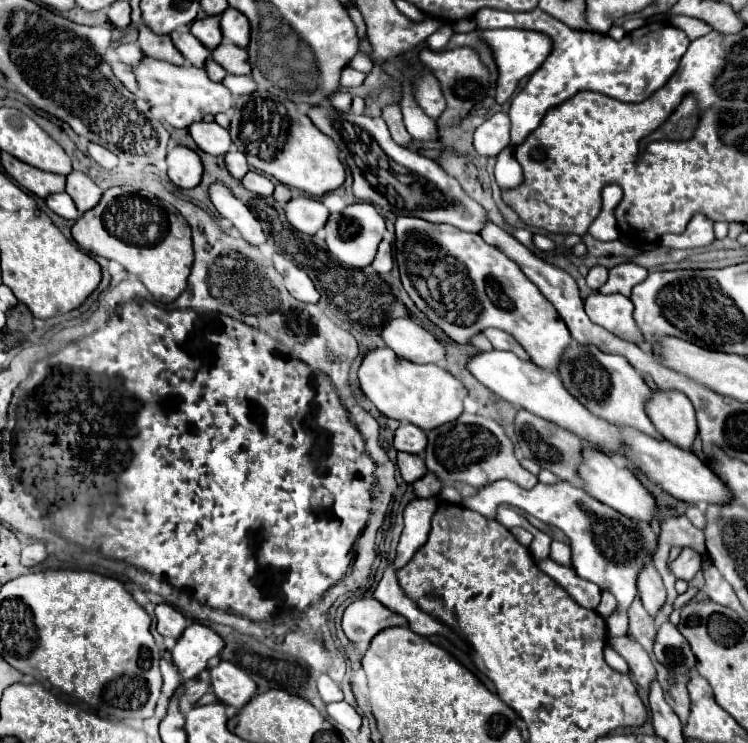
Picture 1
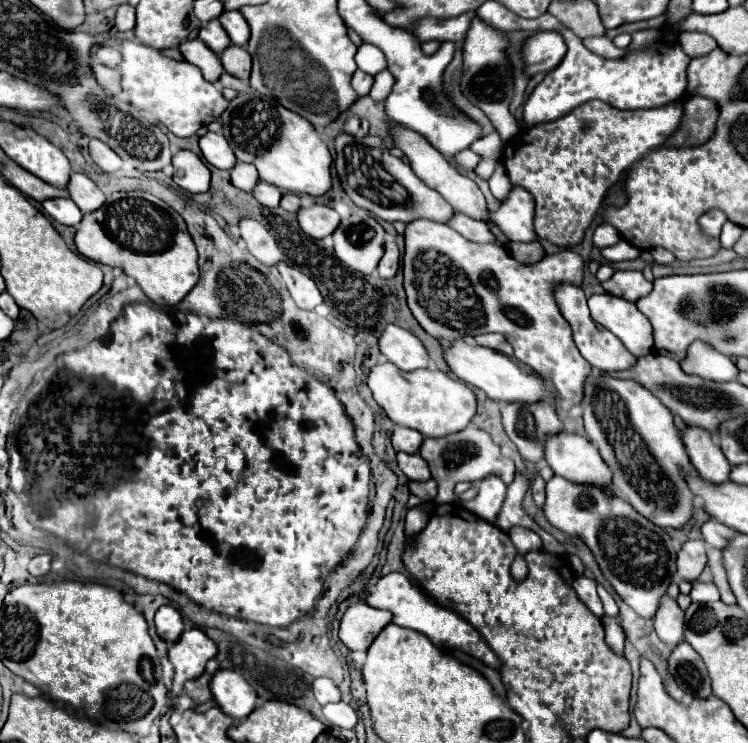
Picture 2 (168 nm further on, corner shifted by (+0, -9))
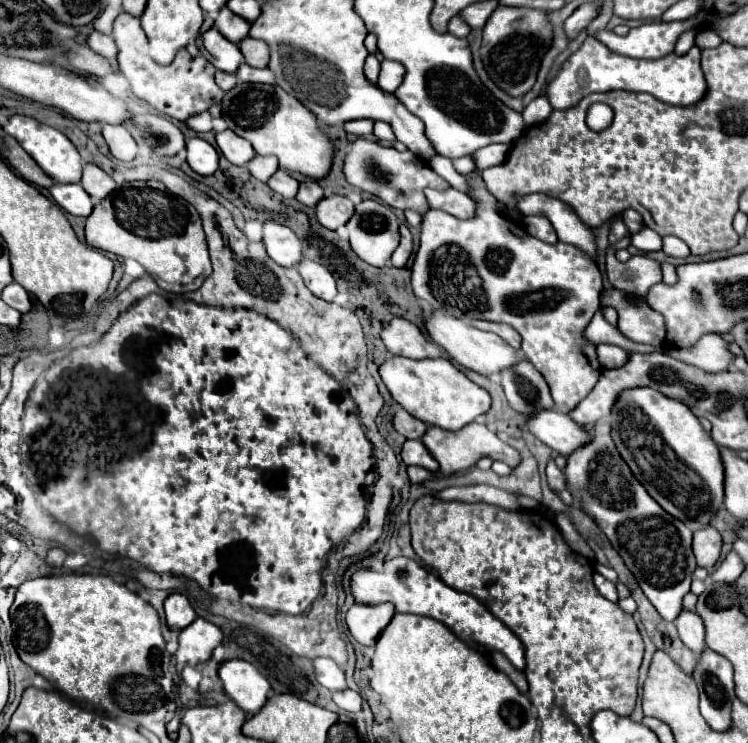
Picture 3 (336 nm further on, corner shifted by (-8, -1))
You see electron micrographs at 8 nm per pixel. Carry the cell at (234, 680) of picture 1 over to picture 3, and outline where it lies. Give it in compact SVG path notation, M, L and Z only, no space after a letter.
M243 659L221 663L219 679L229 699L233 699L245 713L251 715L255 715L265 705L271 691L269 681L257 671L257 667Z

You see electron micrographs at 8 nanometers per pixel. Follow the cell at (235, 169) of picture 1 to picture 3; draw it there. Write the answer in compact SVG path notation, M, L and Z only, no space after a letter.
M255 155L255 157L247 163L247 169L249 169L249 173L251 173L255 179L267 183L269 177L279 169L279 165L277 165L277 159L275 159L275 157Z

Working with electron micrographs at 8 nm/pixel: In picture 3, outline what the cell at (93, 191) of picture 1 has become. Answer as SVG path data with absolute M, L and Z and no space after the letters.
M87 163L83 165L83 177L81 177L81 187L89 193L93 203L99 203L103 197L107 197L117 185L115 181L97 165Z

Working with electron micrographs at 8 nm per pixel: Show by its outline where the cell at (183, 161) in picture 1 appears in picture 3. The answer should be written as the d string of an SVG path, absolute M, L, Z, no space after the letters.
M187 139L187 163L199 175L213 175L219 167L217 151L203 139Z

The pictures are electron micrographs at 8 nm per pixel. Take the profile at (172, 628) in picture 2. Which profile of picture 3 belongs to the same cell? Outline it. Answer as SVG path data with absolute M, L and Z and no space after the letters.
M171 593L165 599L165 617L167 617L167 627L171 631L181 631L187 625L191 625L191 621L197 619L189 599L181 593Z

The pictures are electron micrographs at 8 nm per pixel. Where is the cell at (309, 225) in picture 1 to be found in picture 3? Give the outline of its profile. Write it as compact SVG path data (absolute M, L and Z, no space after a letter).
M331 195L331 197L325 197L317 203L315 215L323 227L335 231L351 219L353 203L343 195Z

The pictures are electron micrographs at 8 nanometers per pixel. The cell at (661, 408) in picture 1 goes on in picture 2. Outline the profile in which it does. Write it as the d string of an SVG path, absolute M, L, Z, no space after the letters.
M687 425L687 429L683 431L683 443L691 457L693 467L705 481L713 485L723 485L731 481L729 479L731 465L711 433L707 433L705 429Z

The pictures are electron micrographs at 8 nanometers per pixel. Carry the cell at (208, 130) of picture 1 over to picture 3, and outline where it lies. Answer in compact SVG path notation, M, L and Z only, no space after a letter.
M231 129L217 133L215 141L217 141L217 147L221 149L221 153L225 155L225 159L233 165L245 165L255 155L249 141L243 141L243 137L231 133Z

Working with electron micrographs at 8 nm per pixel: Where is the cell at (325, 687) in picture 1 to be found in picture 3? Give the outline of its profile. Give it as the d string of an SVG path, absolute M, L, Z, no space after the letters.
M319 657L315 659L315 675L317 675L317 681L327 687L329 691L343 691L347 687L345 683L345 673L341 671L341 667L327 659L327 657Z

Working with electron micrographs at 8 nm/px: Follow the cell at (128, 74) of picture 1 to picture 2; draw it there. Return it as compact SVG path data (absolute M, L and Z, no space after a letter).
M93 63L91 69L93 69L95 79L99 81L99 85L101 85L105 91L109 91L109 93L113 93L113 95L115 95L115 93L121 93L121 89L119 89L119 71L117 71L117 69L105 67L105 65L101 65L101 63Z

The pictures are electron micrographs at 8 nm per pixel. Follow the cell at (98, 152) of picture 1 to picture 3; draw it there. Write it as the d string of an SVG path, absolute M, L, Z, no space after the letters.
M105 125L103 137L105 137L109 151L115 159L131 161L137 155L137 145L123 125Z

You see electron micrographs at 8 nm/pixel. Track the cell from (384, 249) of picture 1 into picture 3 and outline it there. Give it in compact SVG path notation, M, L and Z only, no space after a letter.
M401 225L401 243L399 247L393 251L391 255L391 265L393 267L405 267L409 257L411 257L411 251L413 251L413 239L411 239L411 233L407 229L407 225Z

